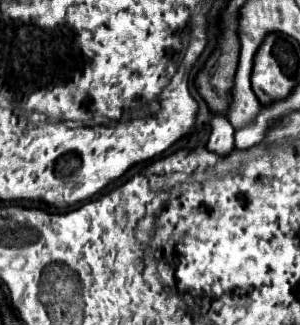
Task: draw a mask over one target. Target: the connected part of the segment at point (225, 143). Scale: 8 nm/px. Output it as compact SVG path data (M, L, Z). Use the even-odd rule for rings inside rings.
M211 113L211 137L207 147L219 155L227 155L233 149L233 127L227 117L219 117L219 113Z

